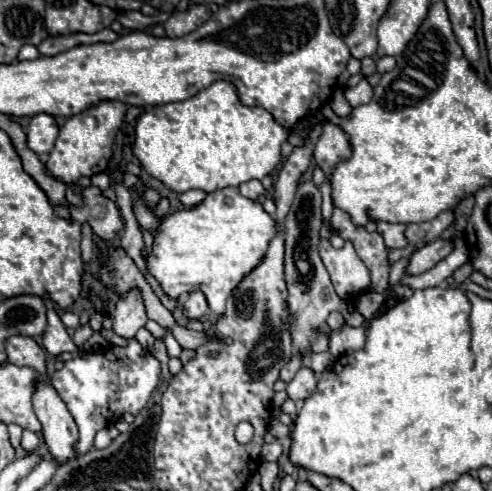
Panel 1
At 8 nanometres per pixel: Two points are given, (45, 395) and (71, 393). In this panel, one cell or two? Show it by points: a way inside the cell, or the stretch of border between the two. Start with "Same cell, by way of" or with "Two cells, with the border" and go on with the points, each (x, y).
Two cells, with the border (51, 383), (76, 421), (79, 433), (76, 450), (79, 455)

